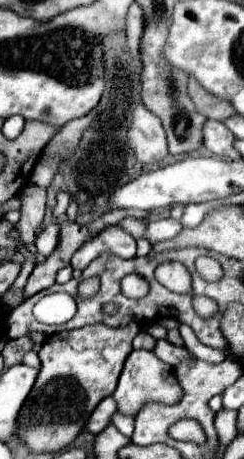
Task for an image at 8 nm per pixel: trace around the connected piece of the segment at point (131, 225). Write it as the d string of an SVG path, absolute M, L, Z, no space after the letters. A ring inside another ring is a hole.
M124 218L124 220L120 222L120 226L122 226L124 230L128 230L136 240L138 240L138 238L144 238L144 234L146 234L146 222L144 222L144 220L138 220L138 218Z

